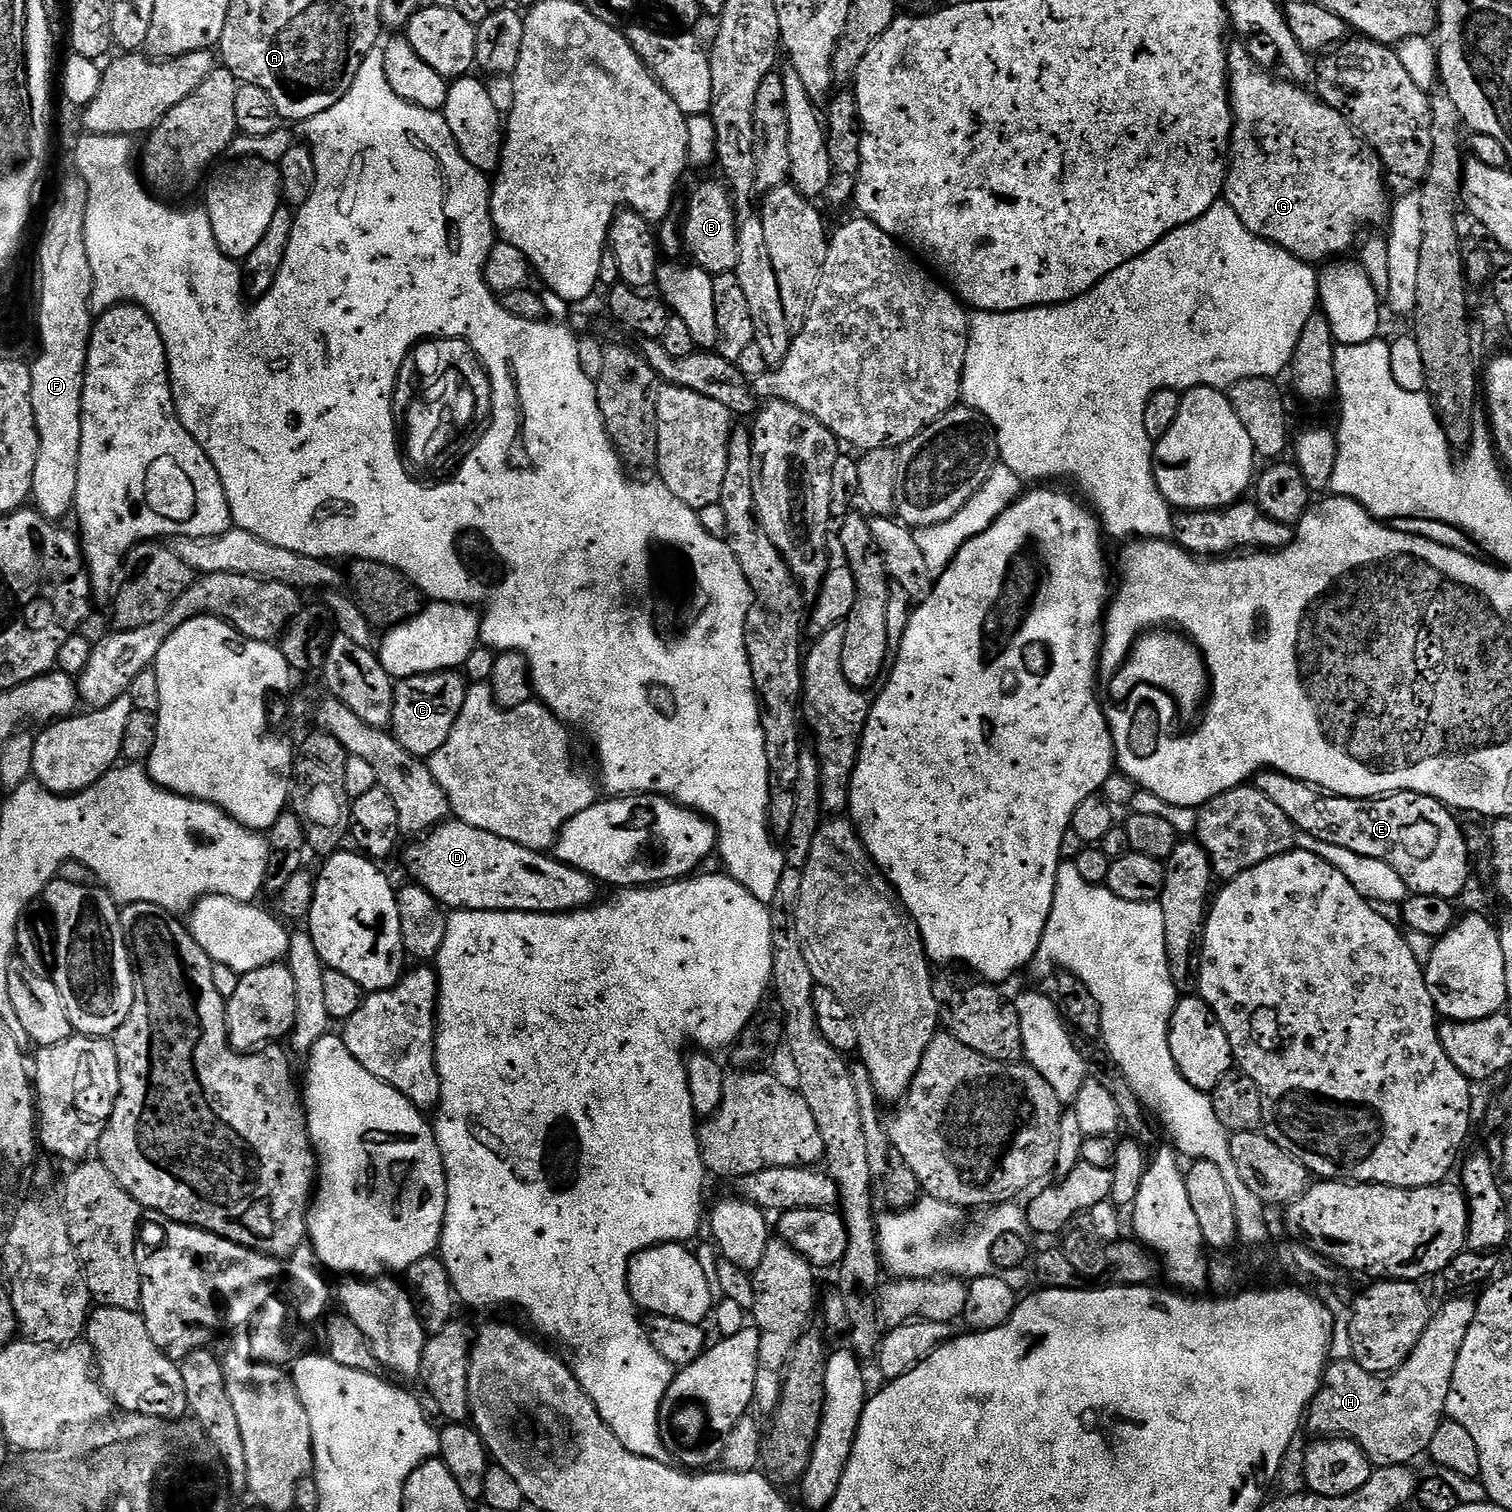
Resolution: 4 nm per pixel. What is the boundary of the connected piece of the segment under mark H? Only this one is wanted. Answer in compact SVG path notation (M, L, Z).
M1456 1294L1453 1300L1448 1300L1439 1309L1433 1311L1430 1322L1410 1358L1395 1372L1377 1374L1362 1370L1356 1361L1345 1358L1329 1363L1324 1369L1324 1377L1316 1397L1306 1413L1306 1428L1309 1428L1316 1438L1328 1438L1333 1434L1347 1436L1358 1446L1362 1446L1368 1455L1368 1461L1376 1468L1382 1466L1411 1465L1421 1455L1427 1453L1430 1441L1438 1430L1440 1421L1445 1419L1448 1410L1448 1399L1454 1378L1454 1366L1458 1366L1458 1354L1462 1350L1462 1342L1466 1342L1466 1334L1470 1334L1470 1325L1474 1322L1476 1300L1468 1294Z

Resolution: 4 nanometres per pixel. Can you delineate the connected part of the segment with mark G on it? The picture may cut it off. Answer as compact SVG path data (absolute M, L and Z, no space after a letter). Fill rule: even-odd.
M1231 45L1228 48L1228 94L1232 102L1232 138L1230 141L1230 159L1228 161L1228 175L1224 177L1223 199L1242 218L1242 226L1250 230L1263 240L1284 248L1290 254L1294 254L1299 260L1309 262L1327 261L1329 258L1339 257L1352 243L1357 243L1356 235L1367 224L1383 225L1390 216L1390 189L1386 183L1386 173L1376 157L1376 151L1360 137L1360 133L1348 123L1345 116L1330 105L1325 104L1319 95L1313 94L1307 87L1292 83L1287 78L1279 75L1271 76L1269 69L1263 63L1258 62L1243 48L1242 45Z

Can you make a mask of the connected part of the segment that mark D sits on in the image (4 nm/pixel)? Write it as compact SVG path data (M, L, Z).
M452 818L417 840L420 841L410 845L408 853L404 856L405 862L408 863L408 872L412 875L409 877L415 883L423 886L434 899L440 901L445 909L466 912L575 912L577 908L590 908L597 903L596 888L598 889L598 881L595 876L587 876L582 870L571 868L569 864L564 864L561 860L556 859L555 855L548 852L535 852L518 842L510 842L510 838L498 838L498 834L490 834L490 830L478 830L474 826Z

